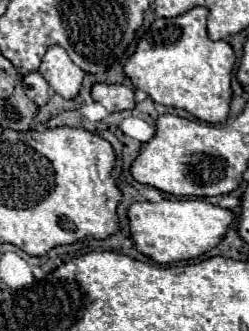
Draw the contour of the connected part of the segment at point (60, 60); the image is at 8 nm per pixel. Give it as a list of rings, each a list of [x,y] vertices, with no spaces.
[[[60,45],[48,47],[40,63],[40,73],[44,75],[48,85],[66,99],[72,99],[78,95],[84,79],[84,71],[80,71],[80,67],[72,63],[68,53]]]

